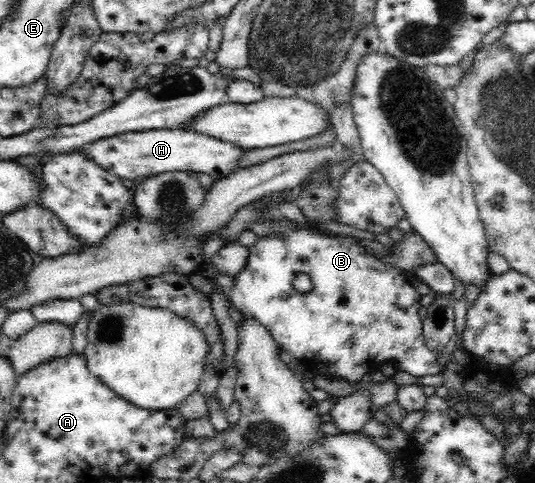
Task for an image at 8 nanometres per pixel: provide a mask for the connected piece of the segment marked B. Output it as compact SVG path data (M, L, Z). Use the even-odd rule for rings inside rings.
M295 230L295 232L289 232L287 236L269 236L269 238L259 238L259 242L248 248L248 262L243 272L239 276L235 277L235 286L232 287L231 293L228 298L231 303L231 307L236 311L241 312L243 316L250 316L253 320L258 320L270 332L273 340L280 346L281 351L284 354L289 354L295 359L300 359L303 362L309 360L317 366L319 372L323 372L325 377L327 376L339 376L343 378L345 382L355 386L355 382L361 382L359 378L363 374L369 374L369 368L373 366L381 366L385 362L399 362L399 368L405 370L407 374L417 377L425 377L427 375L439 375L444 374L446 368L441 368L437 362L437 356L434 351L429 350L428 346L425 346L426 338L423 338L424 322L421 322L419 318L419 309L422 307L420 301L422 296L415 291L415 288L407 282L402 276L401 269L392 268L390 265L385 265L382 261L376 260L376 258L363 249L363 246L359 242L355 242L353 238L337 238L337 236L321 236L321 234L315 234L315 232L307 232L307 230ZM300 273L306 274L313 283L313 288L310 292L301 293L297 292L293 287L293 279Z

